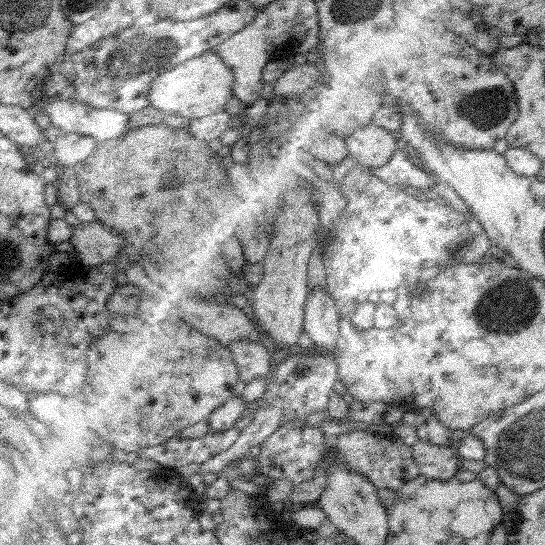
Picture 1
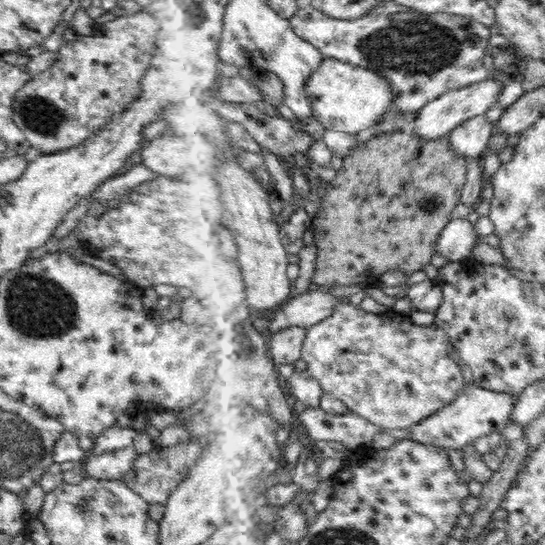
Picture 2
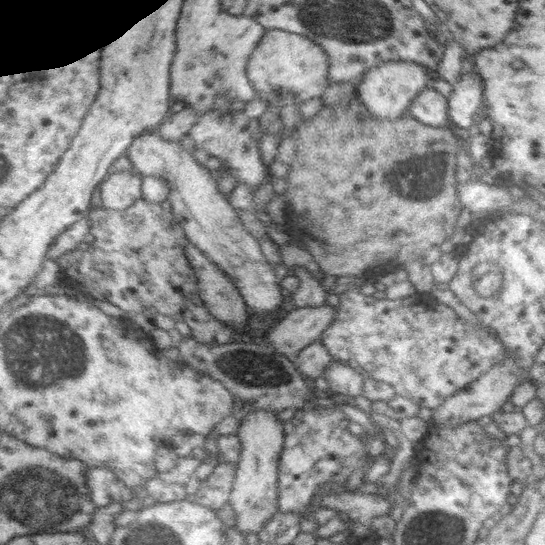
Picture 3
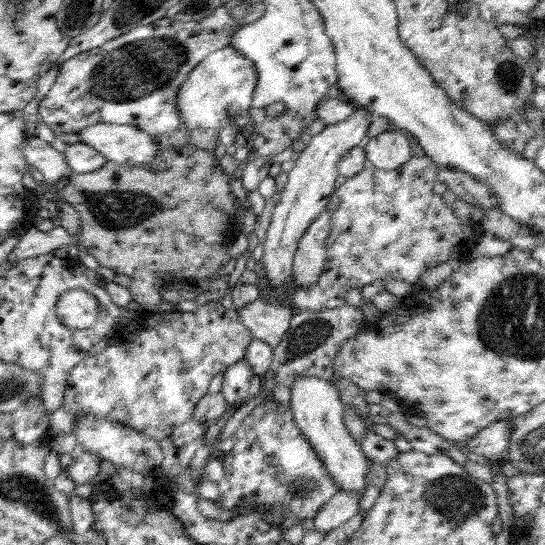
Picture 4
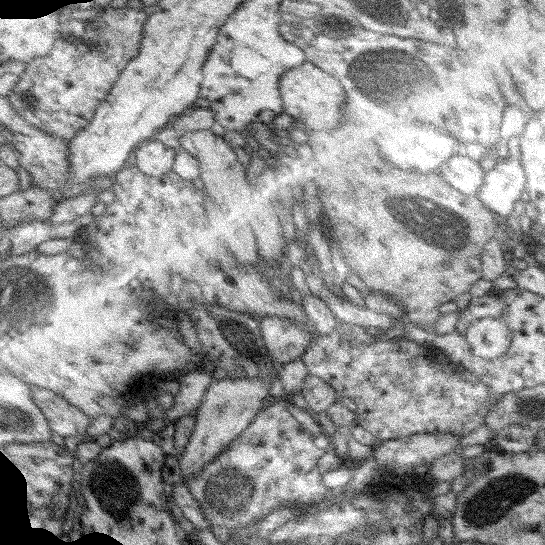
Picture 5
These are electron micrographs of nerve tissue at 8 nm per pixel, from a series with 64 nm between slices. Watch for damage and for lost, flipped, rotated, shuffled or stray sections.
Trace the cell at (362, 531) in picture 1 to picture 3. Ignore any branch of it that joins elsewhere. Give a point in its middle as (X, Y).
(258, 489)

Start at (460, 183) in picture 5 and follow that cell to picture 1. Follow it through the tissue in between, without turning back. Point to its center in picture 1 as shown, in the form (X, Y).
(70, 149)

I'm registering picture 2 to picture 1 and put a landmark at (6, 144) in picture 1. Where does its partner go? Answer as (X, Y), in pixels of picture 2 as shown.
(543, 125)

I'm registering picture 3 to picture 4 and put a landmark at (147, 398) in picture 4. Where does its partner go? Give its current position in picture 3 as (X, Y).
(434, 372)

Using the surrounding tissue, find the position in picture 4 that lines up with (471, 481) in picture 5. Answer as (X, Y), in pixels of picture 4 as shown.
(63, 483)

